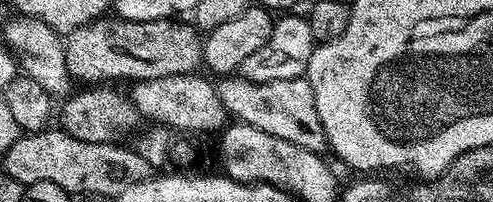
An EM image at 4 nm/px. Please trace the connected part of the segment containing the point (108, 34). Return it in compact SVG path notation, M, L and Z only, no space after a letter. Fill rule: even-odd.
M176 17L154 21L108 18L94 19L67 32L64 52L69 76L98 85L102 79L139 81L171 75L191 75L201 66L204 57L202 35L191 22L180 23L184 21Z

